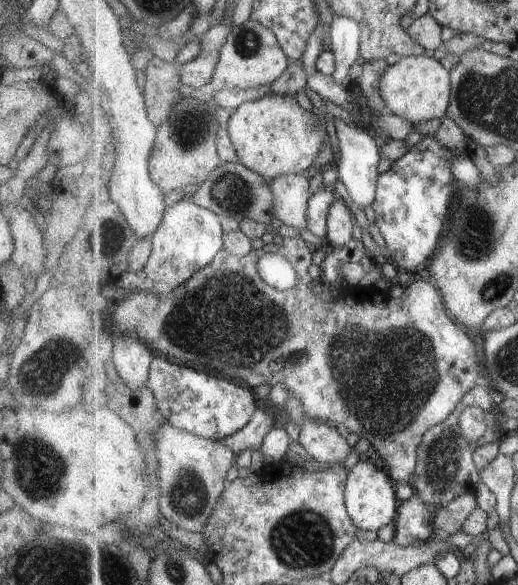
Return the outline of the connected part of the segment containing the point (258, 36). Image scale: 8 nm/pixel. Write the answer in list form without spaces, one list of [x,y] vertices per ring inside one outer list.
[[[247,19],[240,25],[233,25],[231,34],[221,46],[219,62],[215,66],[213,80],[201,89],[185,87],[184,94],[193,100],[212,102],[213,94],[221,88],[238,88],[247,90],[272,84],[281,77],[290,66],[291,59],[283,52],[283,47],[274,31],[262,22]]]

